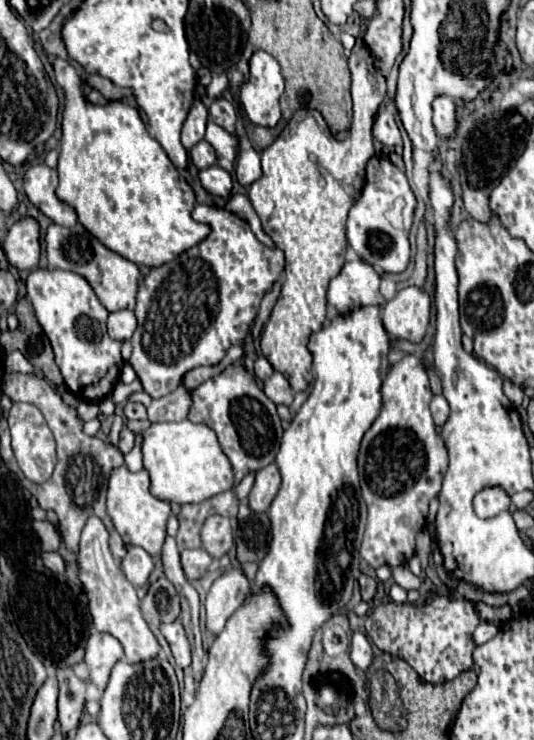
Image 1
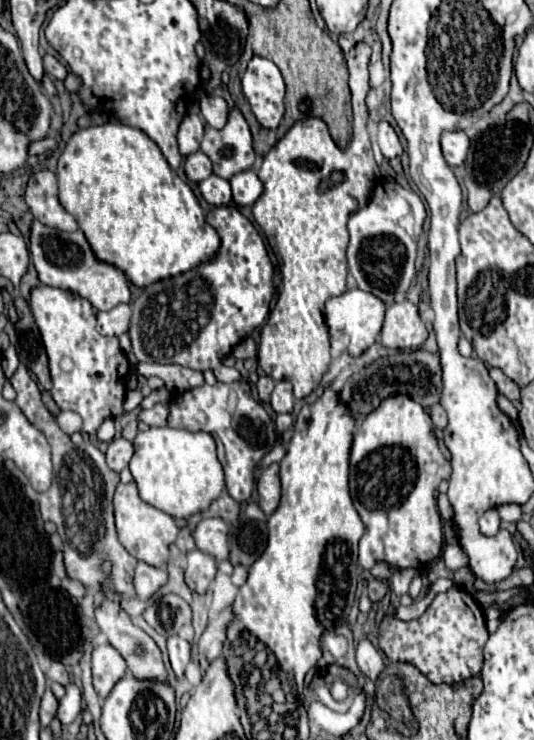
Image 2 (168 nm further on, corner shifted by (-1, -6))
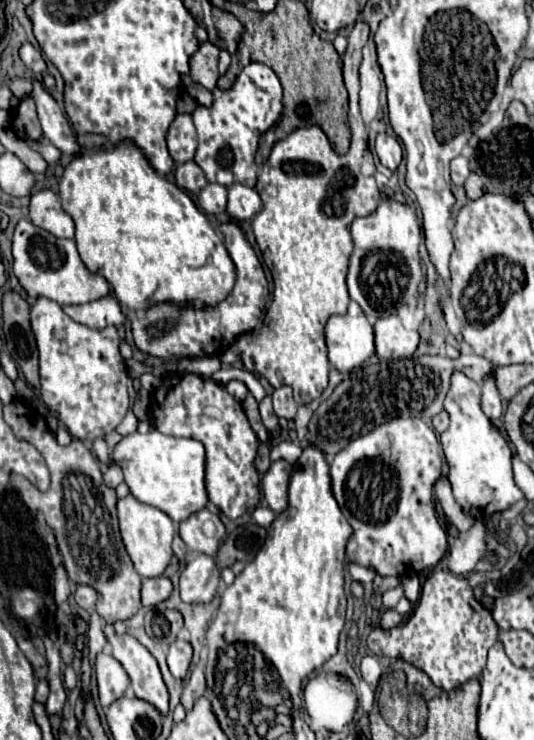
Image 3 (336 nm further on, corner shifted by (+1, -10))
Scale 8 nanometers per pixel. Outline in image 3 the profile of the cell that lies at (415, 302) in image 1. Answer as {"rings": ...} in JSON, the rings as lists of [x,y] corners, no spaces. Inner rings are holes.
{"rings":[[[388,316],[374,324],[374,342],[380,358],[408,358],[418,348],[420,334],[406,330],[398,316]]]}

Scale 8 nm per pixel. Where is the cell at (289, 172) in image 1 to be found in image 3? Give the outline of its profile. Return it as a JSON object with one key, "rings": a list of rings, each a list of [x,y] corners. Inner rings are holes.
{"rings":[[[356,22],[342,56],[344,84],[350,94],[350,150],[342,156],[336,154],[320,126],[298,128],[272,148],[256,182],[264,206],[251,225],[262,258],[272,272],[274,292],[262,326],[250,334],[242,334],[232,348],[240,354],[246,370],[256,370],[274,388],[280,386],[280,378],[292,386],[296,404],[308,404],[320,398],[328,386],[330,364],[324,344],[324,324],[332,314],[346,312],[348,308],[346,270],[352,254],[350,224],[356,216],[368,216],[380,202],[374,176],[362,172],[362,166],[372,160],[368,130],[358,110],[358,68],[366,40],[368,24]]]}

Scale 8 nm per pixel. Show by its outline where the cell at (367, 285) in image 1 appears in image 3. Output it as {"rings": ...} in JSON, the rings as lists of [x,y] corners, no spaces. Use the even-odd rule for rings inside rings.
{"rings":[[[366,314],[330,316],[324,334],[328,358],[340,372],[350,372],[374,354],[374,326]]]}

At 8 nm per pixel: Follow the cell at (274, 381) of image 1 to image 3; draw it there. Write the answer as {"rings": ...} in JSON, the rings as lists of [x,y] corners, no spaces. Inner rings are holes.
{"rings":[[[280,386],[278,390],[274,390],[272,394],[272,402],[274,402],[274,412],[278,418],[286,418],[292,420],[296,416],[296,402],[292,398],[292,388],[290,386]]]}

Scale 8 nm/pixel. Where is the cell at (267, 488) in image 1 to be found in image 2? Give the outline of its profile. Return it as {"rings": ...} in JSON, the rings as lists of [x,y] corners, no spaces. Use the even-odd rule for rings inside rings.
{"rings":[[[270,464],[258,478],[258,504],[266,516],[270,516],[280,502],[280,474],[278,464]]]}

